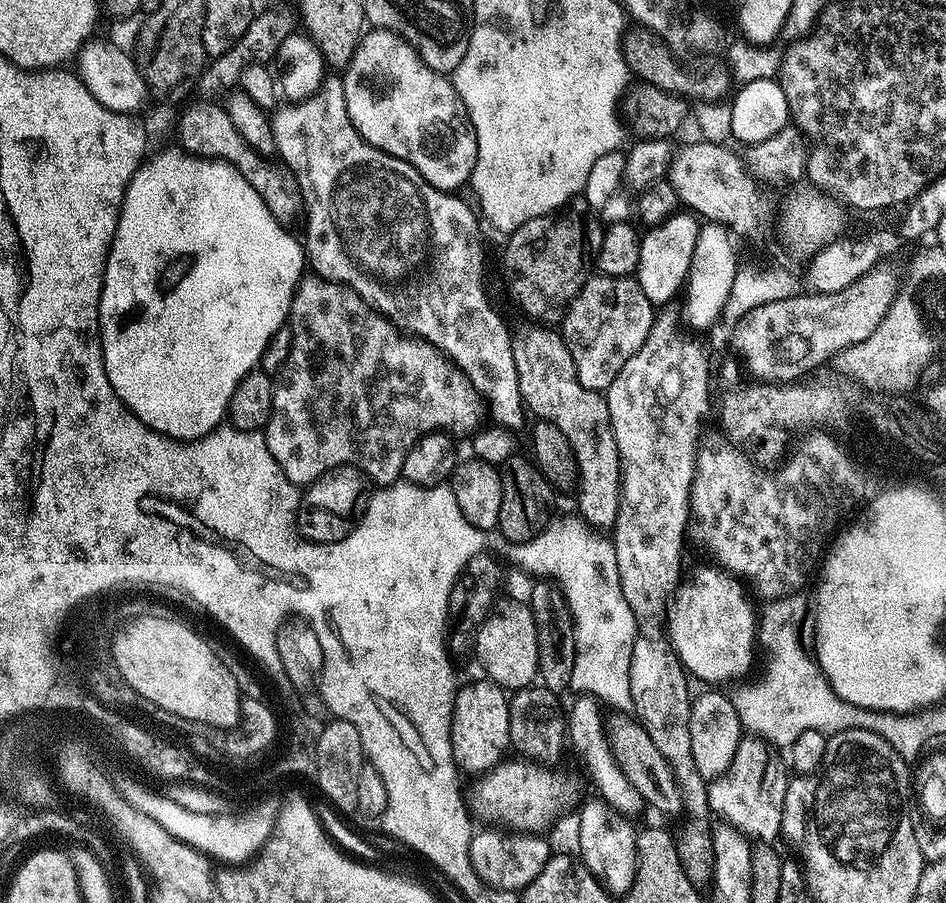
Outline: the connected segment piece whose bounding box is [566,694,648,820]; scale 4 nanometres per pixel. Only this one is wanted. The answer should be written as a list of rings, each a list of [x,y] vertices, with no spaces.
[[[587,694],[577,697],[573,708],[569,709],[566,718],[566,732],[569,741],[582,752],[584,764],[589,768],[593,782],[596,784],[599,797],[606,801],[607,805],[628,819],[635,819],[642,810],[647,809],[647,804],[642,794],[634,789],[614,762],[613,752],[610,750],[604,716],[600,714],[601,705],[595,697]]]

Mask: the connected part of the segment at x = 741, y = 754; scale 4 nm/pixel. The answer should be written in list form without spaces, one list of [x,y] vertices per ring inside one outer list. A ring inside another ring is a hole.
[[[760,734],[741,735],[730,766],[708,786],[708,807],[725,823],[733,824],[752,842],[772,842],[781,835],[782,810],[790,779],[789,769],[780,761],[779,751]]]

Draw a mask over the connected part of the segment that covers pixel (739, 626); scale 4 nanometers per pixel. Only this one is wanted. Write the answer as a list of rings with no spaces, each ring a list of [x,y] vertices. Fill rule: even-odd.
[[[711,567],[702,569],[693,580],[685,579],[677,587],[676,594],[668,606],[666,631],[673,650],[680,656],[685,669],[695,679],[697,676],[698,679],[705,680],[708,683],[705,685],[720,686],[723,680],[742,675],[751,664],[752,644],[754,648],[758,630],[758,616],[757,613],[752,613],[752,604],[744,597],[745,589],[717,567]]]

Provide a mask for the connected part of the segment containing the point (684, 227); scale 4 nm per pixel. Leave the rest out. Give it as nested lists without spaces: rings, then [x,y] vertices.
[[[677,214],[660,224],[657,228],[649,228],[640,237],[640,253],[634,277],[642,294],[654,306],[668,306],[676,295],[681,295],[688,279],[690,262],[694,258],[694,242],[698,238],[701,225],[692,214]]]

